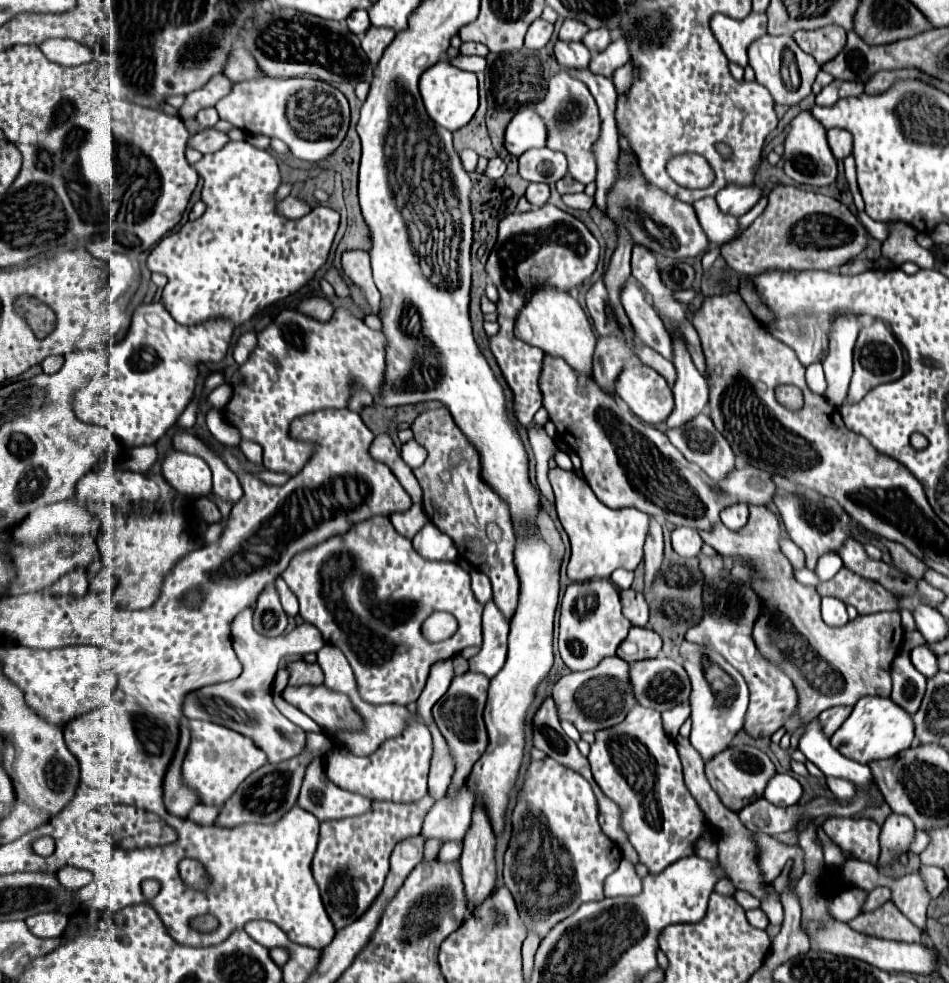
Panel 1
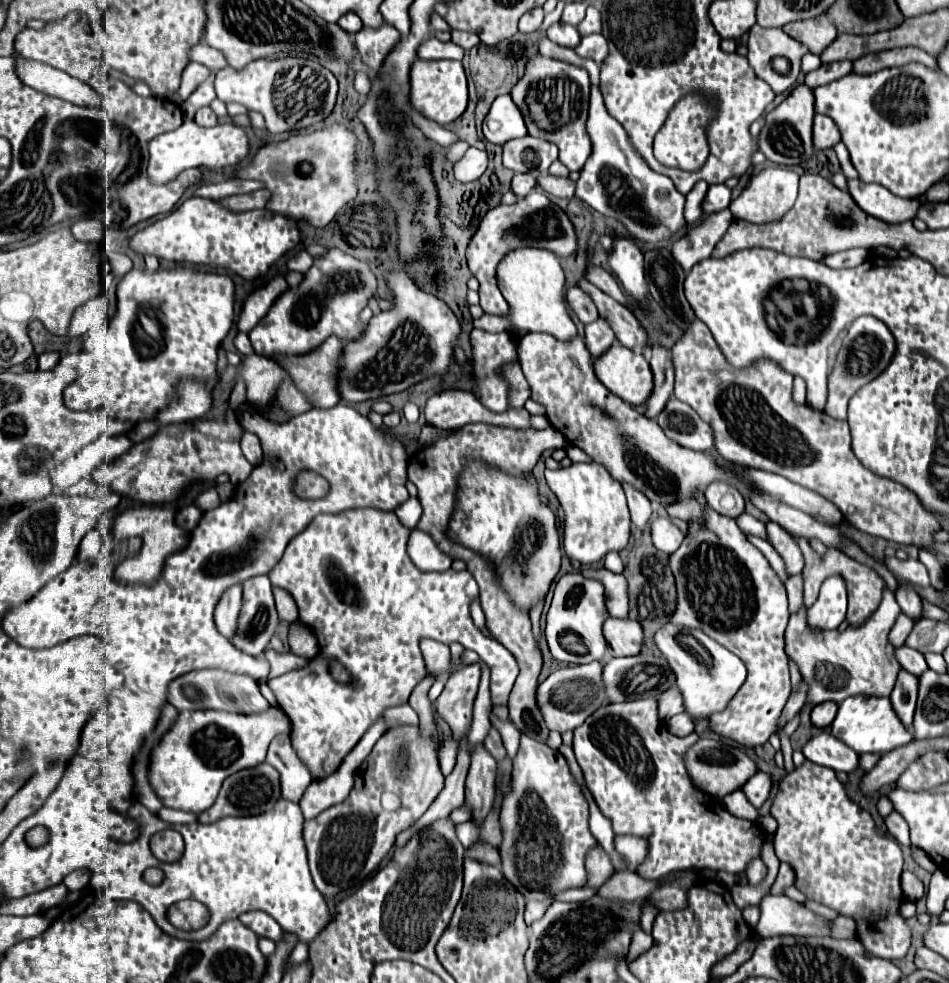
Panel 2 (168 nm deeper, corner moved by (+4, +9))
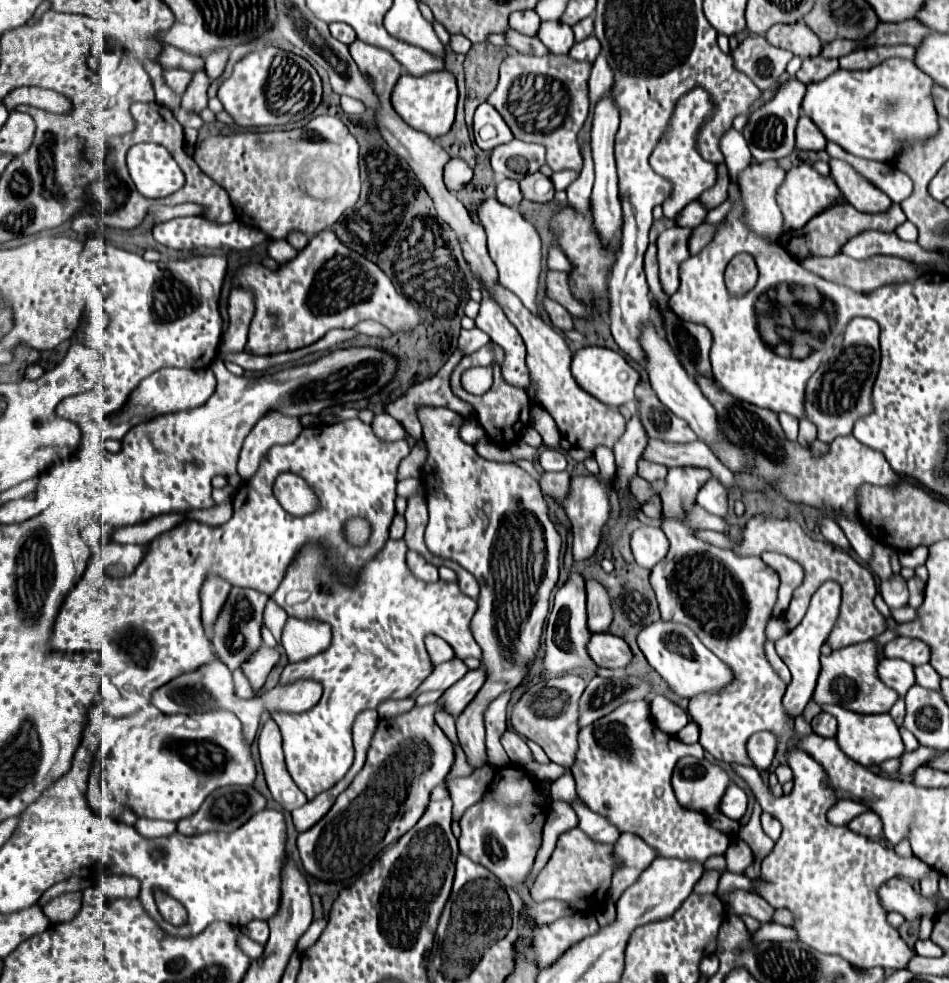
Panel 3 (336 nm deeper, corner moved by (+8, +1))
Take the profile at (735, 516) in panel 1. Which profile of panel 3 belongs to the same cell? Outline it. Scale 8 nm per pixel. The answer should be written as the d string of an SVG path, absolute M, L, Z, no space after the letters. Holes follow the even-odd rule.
M710 478L698 492L698 498L696 498L698 506L702 506L706 512L714 514L714 516L720 516L720 518L726 518L728 514L728 490L718 484L718 480Z

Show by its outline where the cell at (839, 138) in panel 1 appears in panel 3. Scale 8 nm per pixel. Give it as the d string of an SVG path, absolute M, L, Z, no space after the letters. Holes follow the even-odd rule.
M802 116L796 126L796 148L820 152L826 148L826 144L828 142L822 136L822 132L816 128L816 124L808 116Z

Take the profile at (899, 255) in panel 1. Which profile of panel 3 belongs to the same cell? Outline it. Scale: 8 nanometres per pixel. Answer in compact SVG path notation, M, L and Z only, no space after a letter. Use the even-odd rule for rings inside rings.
M830 160L830 172L844 200L856 210L866 214L882 214L892 206L892 200L882 190L854 172L854 168L850 168L846 162Z

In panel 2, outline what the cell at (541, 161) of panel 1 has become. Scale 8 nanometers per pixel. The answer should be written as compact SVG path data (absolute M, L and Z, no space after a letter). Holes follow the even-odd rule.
M532 136L508 140L502 150L502 164L506 168L514 172L530 172L532 176L548 172L548 166L558 158L558 148L552 142Z

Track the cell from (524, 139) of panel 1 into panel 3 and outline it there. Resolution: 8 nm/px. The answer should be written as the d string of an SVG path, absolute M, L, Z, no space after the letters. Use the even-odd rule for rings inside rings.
M488 102L480 104L474 114L474 138L482 150L494 150L500 144L514 140L508 124L496 112L496 108Z

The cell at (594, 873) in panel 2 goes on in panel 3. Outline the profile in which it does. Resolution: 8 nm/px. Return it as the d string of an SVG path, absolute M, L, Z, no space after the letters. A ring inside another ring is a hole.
M572 828L560 834L556 850L548 864L538 874L530 894L534 902L544 902L548 898L564 900L576 904L582 910L596 910L600 902L604 902L606 892L610 888L610 878L614 872L614 858L610 844L592 842L580 828Z

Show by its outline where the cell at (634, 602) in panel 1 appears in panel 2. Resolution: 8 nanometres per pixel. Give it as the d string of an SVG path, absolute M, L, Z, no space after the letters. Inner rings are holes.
M606 568L600 570L584 570L584 576L590 580L598 580L604 586L606 594L606 610L612 618L626 618L628 616L628 588L626 578L622 574L614 574Z

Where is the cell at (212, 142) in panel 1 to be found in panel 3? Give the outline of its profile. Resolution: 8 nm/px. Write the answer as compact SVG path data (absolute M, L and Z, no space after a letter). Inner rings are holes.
M204 70L202 72L194 72L194 78L192 78L190 86L186 88L186 92L182 96L182 108L186 112L200 114L208 106L208 98L206 98L208 84L210 84L210 80L208 80Z

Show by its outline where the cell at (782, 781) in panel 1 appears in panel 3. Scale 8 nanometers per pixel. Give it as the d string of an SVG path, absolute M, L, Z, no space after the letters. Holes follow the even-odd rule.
M730 784L724 798L722 798L722 802L720 802L720 812L726 814L732 820L740 820L744 816L746 808L748 808L746 792L740 786Z

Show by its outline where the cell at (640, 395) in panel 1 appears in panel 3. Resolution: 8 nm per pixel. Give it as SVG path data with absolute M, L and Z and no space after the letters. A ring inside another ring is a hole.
M600 346L580 348L572 358L572 374L586 392L590 392L600 402L616 408L634 400L634 388L640 382L640 374L628 364L628 360L622 354Z

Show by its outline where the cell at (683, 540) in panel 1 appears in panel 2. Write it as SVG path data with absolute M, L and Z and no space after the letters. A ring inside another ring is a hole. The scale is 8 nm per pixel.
M656 518L652 522L652 544L656 550L664 554L672 554L680 548L684 540L684 534L668 520L668 518Z

